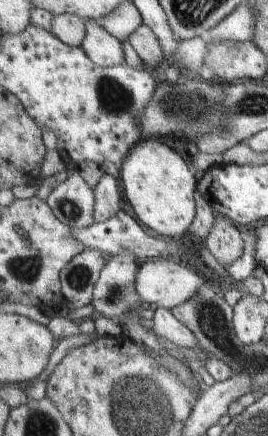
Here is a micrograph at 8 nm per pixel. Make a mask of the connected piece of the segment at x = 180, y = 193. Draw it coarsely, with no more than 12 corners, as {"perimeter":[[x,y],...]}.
{"perimeter":[[158,140],[120,173],[140,224],[169,240],[197,216],[197,173]]}

